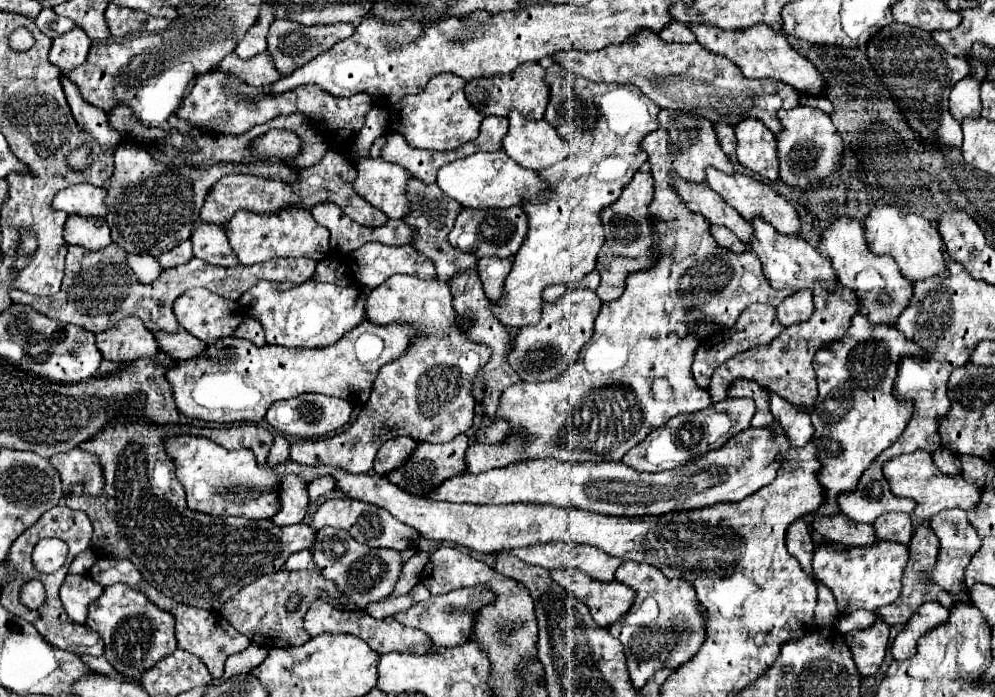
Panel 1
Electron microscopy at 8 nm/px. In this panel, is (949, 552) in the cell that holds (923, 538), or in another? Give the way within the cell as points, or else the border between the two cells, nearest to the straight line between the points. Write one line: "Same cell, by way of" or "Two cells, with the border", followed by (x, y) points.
Two cells, with the border (930, 527), (940, 542), (938, 562), (935, 564), (935, 568), (933, 568), (932, 577), (940, 587), (951, 592), (959, 600)

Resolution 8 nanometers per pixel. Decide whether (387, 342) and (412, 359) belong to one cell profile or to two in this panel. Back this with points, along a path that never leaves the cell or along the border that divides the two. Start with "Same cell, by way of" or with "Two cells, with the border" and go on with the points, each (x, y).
Two cells, with the border (374, 381), (378, 376), (379, 370), (385, 364), (396, 360), (405, 353), (408, 343), (413, 337), (414, 330), (404, 324), (379, 326), (367, 319)

